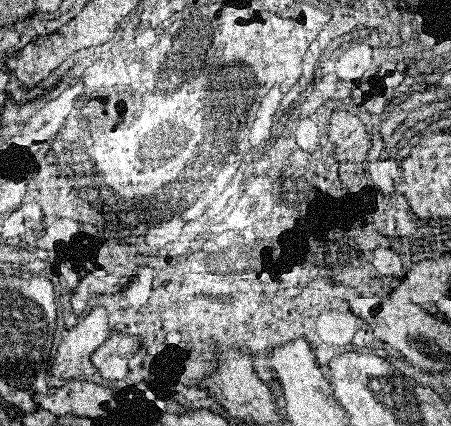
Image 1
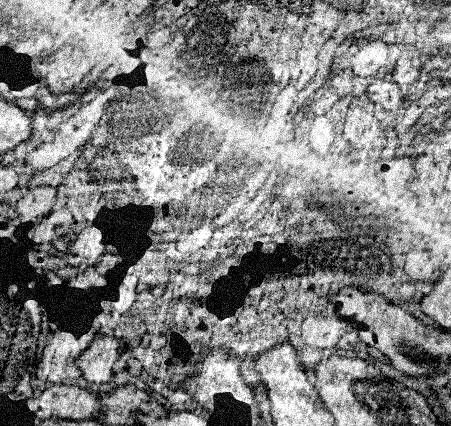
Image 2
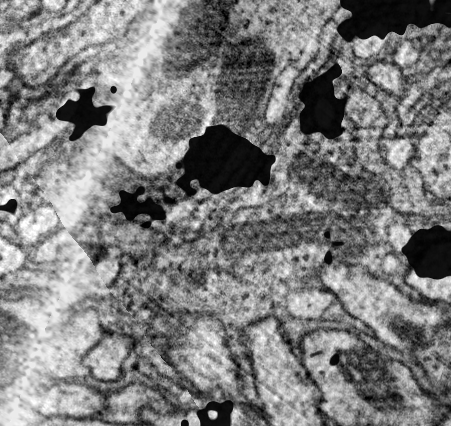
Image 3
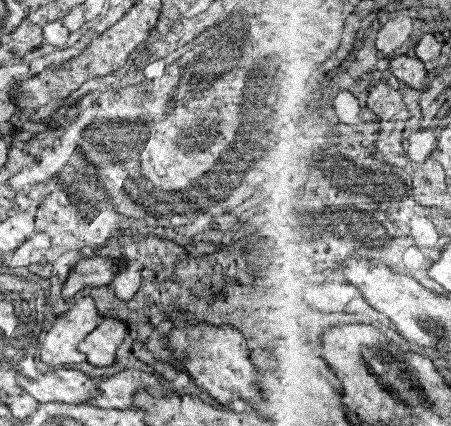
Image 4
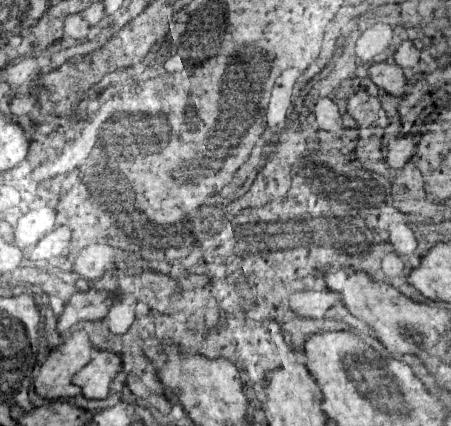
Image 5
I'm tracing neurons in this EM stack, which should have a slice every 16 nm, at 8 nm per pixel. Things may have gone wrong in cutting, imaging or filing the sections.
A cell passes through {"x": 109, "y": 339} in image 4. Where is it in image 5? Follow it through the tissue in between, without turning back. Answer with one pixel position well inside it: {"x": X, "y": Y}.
{"x": 95, "y": 380}

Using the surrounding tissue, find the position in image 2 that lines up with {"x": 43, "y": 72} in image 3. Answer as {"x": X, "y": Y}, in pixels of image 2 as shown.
{"x": 68, "y": 80}

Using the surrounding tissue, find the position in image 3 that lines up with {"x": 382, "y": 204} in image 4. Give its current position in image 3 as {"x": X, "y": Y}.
{"x": 360, "y": 211}

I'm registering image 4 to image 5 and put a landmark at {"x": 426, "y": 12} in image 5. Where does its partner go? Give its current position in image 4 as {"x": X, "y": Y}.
{"x": 447, "y": 5}

